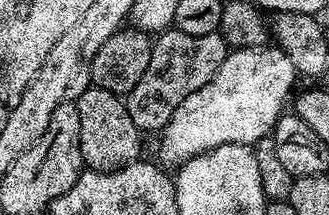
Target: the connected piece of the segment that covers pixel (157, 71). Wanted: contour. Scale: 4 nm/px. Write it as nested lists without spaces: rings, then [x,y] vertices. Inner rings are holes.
[[[174,27],[158,34],[154,38],[151,54],[149,55],[149,67],[145,67],[145,75],[141,75],[137,87],[133,87],[131,93],[126,94],[125,100],[129,119],[137,123],[137,127],[144,134],[154,131],[162,131],[169,123],[173,111],[181,107],[181,99],[197,87],[205,87],[213,75],[221,67],[221,63],[227,58],[229,46],[218,32],[207,35],[185,35]]]

